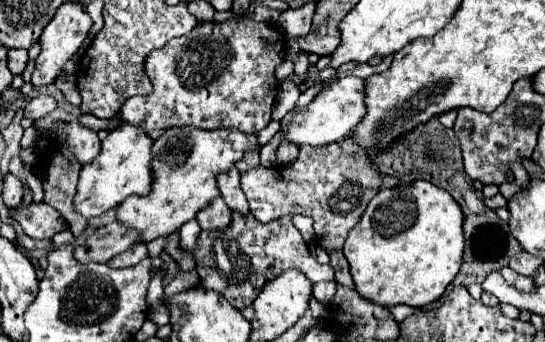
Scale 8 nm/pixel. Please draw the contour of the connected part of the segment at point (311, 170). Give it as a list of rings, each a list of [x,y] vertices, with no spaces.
[[[351,138],[341,144],[333,142],[327,146],[301,146],[297,162],[277,168],[251,168],[241,174],[241,190],[247,196],[251,214],[267,224],[285,214],[305,214],[315,222],[315,238],[319,246],[329,254],[331,268],[335,270],[335,282],[353,288],[347,260],[341,252],[347,232],[359,222],[369,200],[377,194],[381,186],[381,174],[375,170],[373,162],[365,158],[363,148],[355,146]]]

